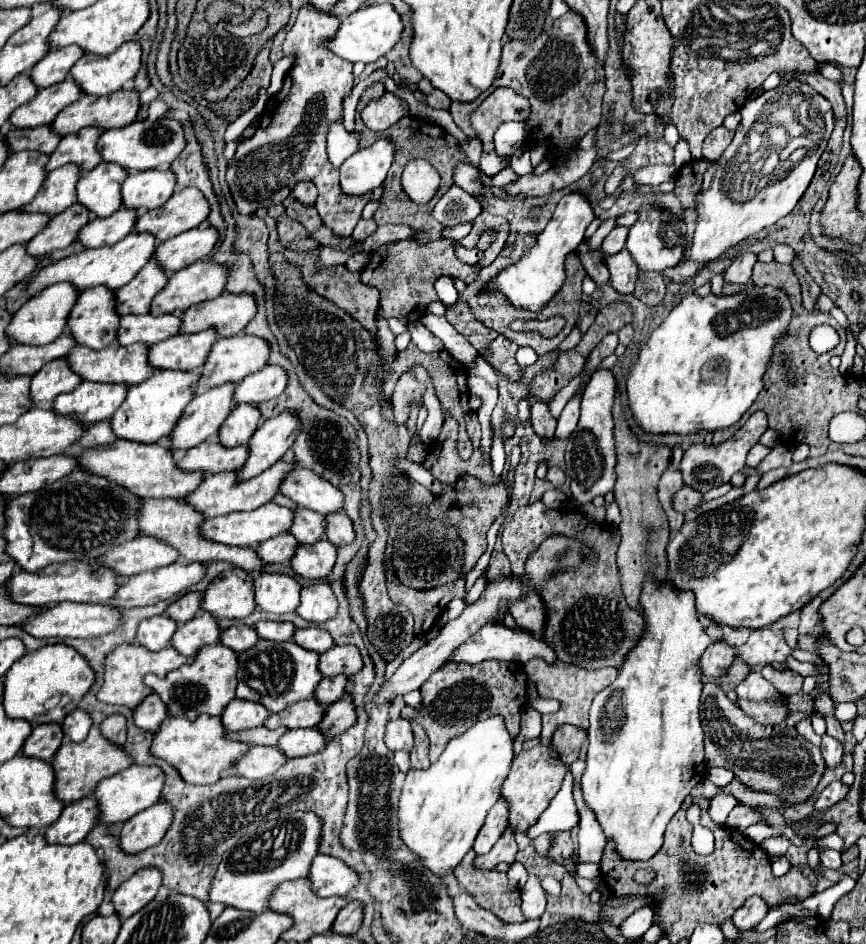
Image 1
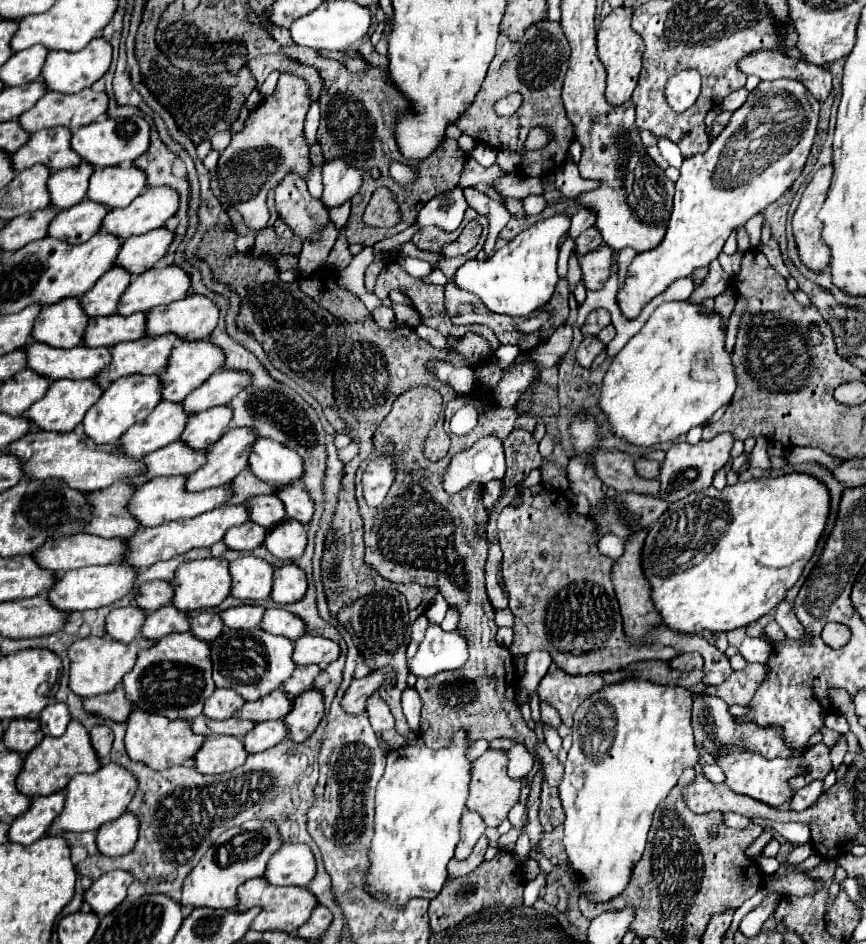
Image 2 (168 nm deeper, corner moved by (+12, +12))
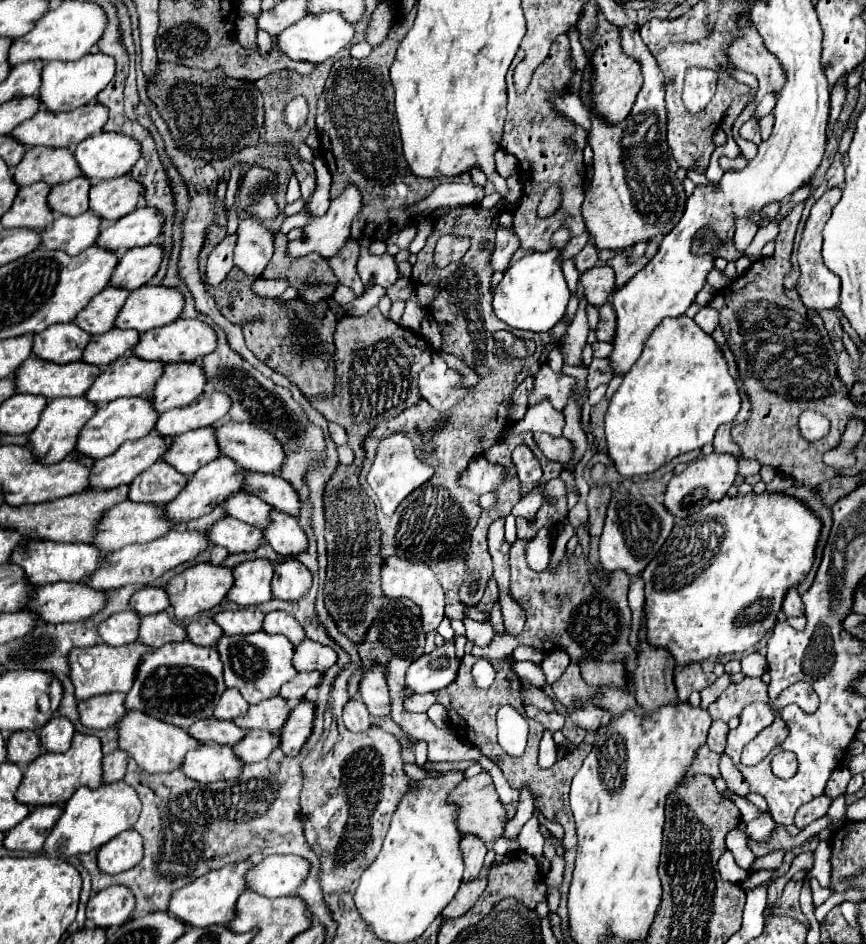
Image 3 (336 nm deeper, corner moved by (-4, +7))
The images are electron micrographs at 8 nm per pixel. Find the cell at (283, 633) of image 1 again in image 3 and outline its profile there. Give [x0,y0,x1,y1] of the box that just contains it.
[214,609,264,635]

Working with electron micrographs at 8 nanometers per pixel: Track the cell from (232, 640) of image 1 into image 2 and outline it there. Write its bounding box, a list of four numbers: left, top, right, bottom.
[190,610,224,642]

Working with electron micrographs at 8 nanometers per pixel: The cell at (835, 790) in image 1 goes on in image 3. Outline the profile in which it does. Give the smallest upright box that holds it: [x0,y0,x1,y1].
[794,795,832,829]

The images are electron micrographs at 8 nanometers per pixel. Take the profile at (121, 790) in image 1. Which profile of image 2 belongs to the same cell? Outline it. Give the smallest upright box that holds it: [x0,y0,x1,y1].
[48,764,136,836]

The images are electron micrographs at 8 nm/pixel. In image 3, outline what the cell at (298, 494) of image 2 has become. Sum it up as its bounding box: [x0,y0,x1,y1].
[244,473,302,517]

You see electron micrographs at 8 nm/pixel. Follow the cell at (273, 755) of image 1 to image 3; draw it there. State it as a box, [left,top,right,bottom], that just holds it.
[182,743,242,783]

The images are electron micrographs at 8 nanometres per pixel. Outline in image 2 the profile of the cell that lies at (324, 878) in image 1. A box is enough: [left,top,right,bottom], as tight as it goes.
[264,844,316,886]

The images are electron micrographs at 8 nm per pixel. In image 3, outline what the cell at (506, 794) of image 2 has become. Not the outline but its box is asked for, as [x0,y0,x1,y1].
[450,771,508,843]

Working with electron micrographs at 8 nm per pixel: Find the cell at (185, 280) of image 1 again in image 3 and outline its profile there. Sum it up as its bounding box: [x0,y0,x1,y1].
[116,285,184,333]

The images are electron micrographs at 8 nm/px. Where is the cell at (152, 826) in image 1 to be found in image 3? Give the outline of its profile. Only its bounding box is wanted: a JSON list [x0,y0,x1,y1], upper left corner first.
[98,829,144,873]

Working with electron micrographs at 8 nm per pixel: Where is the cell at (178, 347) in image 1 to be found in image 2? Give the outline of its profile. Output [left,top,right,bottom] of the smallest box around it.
[94,334,178,386]

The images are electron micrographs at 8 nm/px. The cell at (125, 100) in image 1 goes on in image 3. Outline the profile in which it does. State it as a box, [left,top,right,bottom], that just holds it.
[12,103,108,149]

